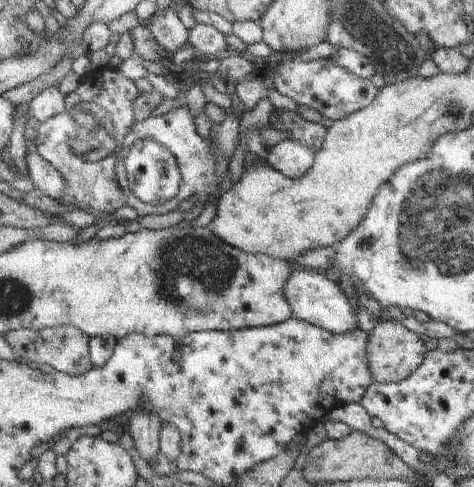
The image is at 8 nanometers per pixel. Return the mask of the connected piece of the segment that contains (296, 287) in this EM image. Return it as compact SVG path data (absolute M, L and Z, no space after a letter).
M296 265L294 275L290 275L290 279L286 281L285 293L296 318L325 328L334 335L348 335L350 331L358 330L355 307L350 306L346 295L338 287L338 282L328 279L321 271L300 268Z

